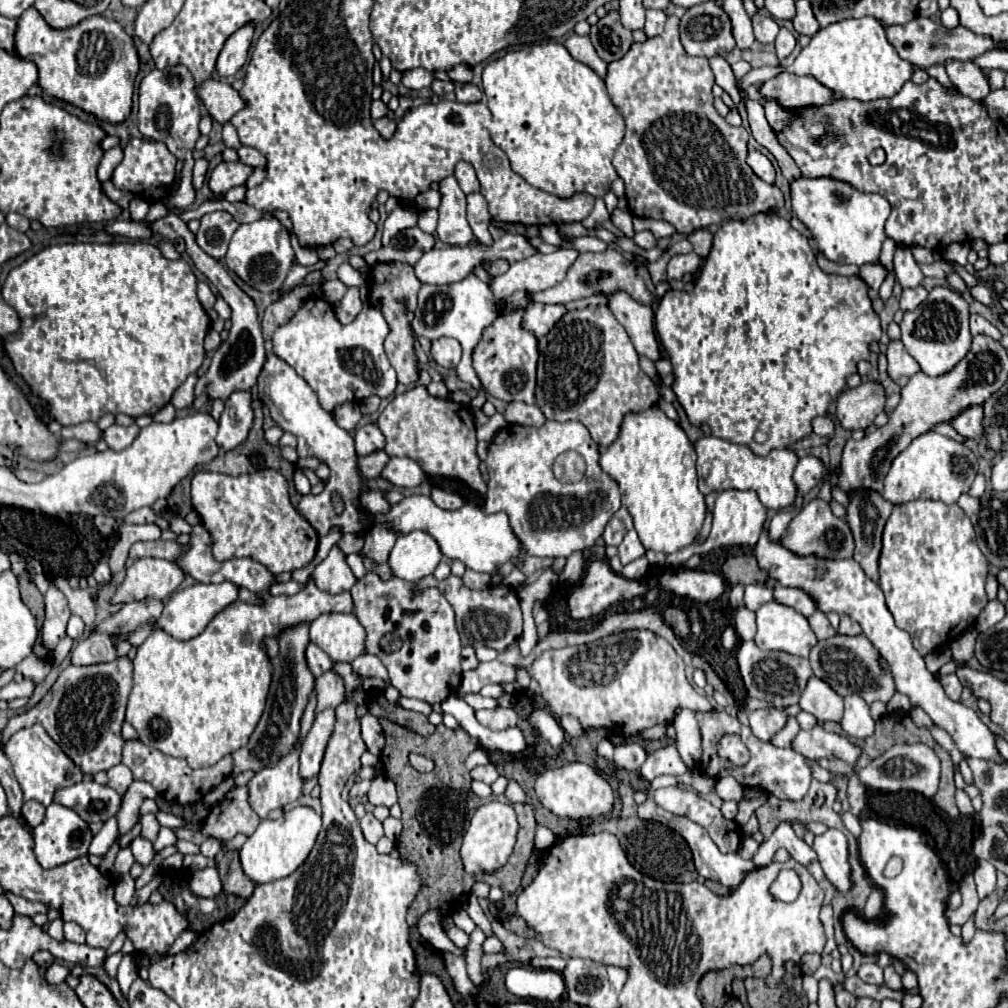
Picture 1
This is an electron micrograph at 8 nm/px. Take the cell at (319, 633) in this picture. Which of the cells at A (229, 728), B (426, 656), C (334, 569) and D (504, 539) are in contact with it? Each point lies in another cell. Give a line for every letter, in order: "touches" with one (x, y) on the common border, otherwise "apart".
A: touches (329, 612)
B: touches (363, 629)
C: apart
D: apart

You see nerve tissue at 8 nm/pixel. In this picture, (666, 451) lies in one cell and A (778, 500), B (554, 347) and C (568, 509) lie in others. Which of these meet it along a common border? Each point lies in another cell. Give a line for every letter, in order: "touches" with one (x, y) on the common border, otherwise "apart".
A: touches (697, 456)
B: touches (621, 422)
C: touches (611, 477)

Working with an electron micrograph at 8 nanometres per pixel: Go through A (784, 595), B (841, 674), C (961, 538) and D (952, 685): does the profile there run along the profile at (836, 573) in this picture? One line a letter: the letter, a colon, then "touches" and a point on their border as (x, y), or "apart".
A: touches (801, 589)
B: touches (871, 643)
C: touches (895, 622)
D: touches (946, 693)

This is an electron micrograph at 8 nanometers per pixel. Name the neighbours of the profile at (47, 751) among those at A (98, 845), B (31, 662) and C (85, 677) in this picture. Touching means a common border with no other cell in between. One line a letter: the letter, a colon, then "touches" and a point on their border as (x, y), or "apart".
A: apart
B: apart
C: touches (53, 741)

